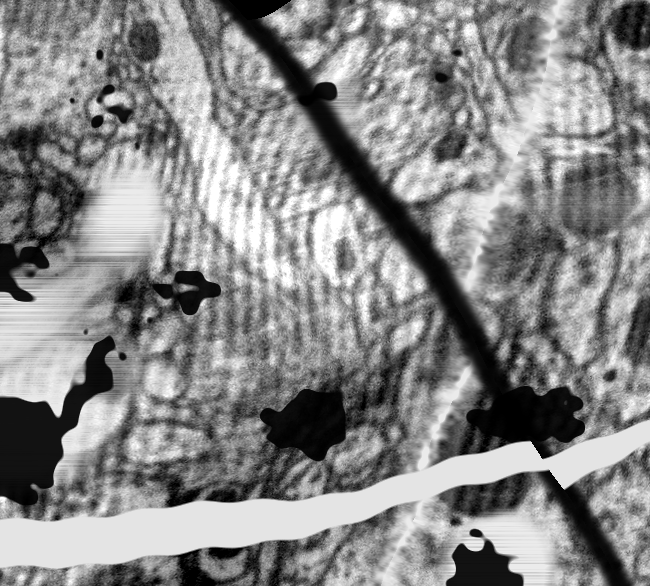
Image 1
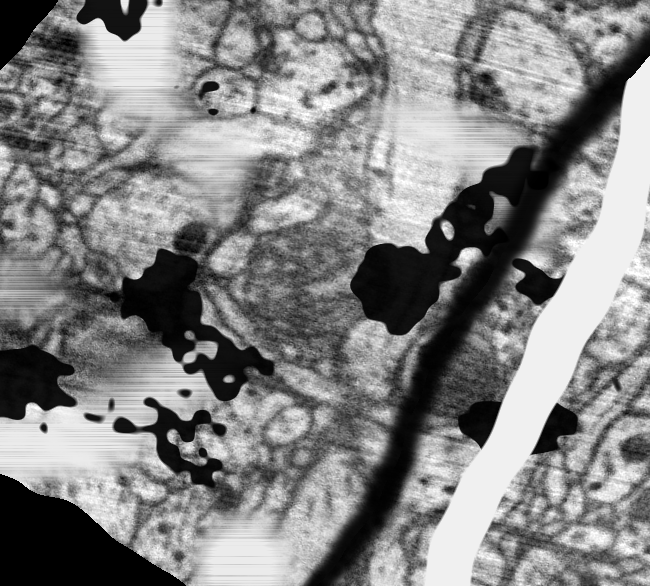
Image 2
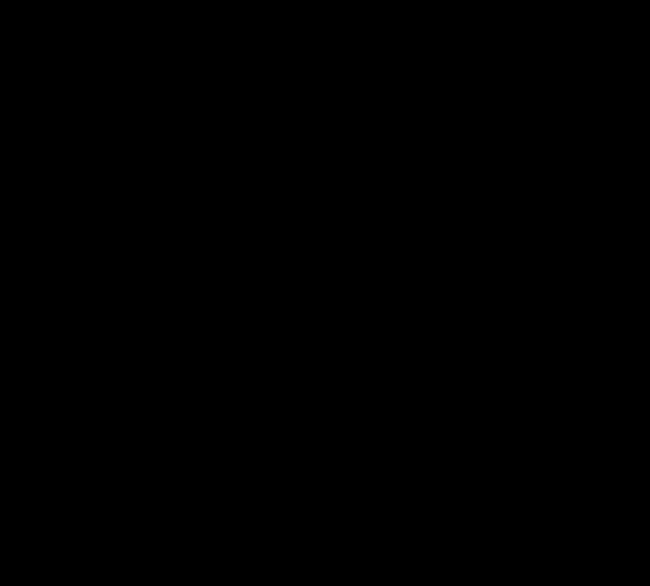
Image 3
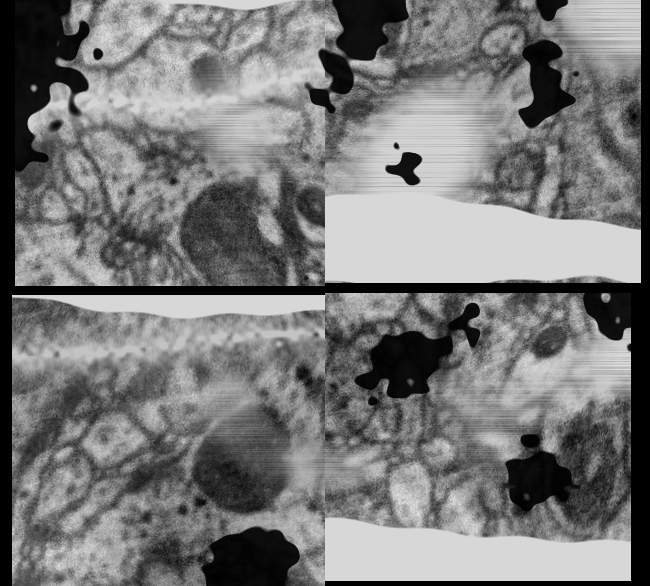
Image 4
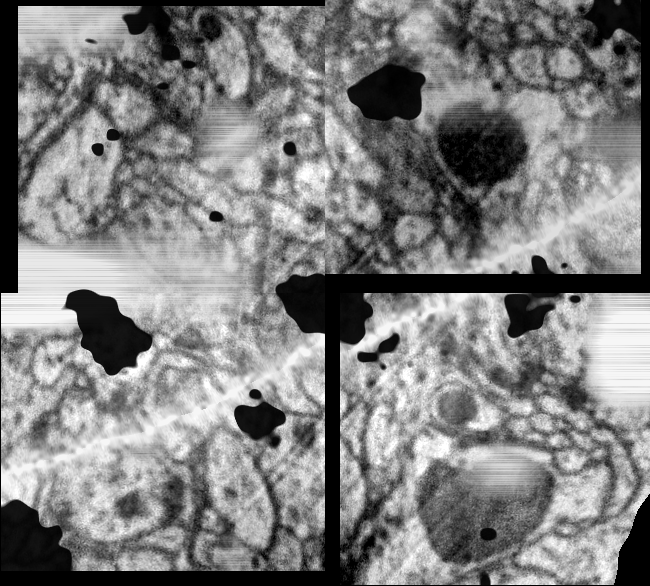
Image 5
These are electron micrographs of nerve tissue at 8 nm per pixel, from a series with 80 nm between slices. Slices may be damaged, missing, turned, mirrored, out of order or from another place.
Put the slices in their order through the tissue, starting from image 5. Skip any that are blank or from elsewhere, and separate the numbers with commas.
5, 4, 1, 2

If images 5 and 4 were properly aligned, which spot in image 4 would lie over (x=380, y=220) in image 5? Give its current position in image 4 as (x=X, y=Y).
(x=145, y=372)

